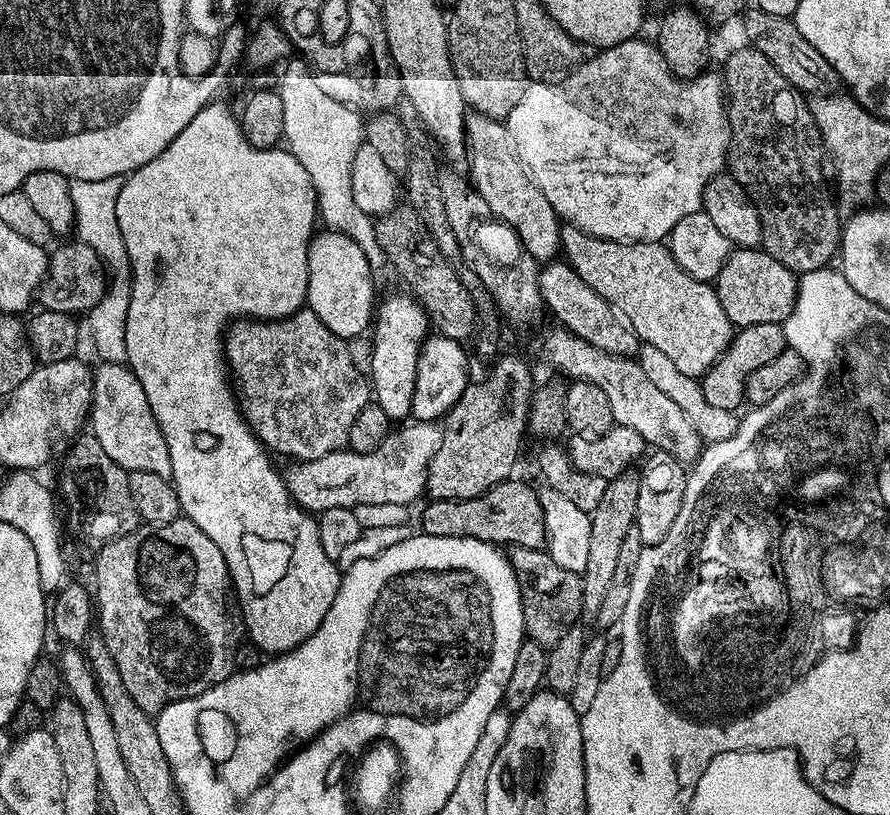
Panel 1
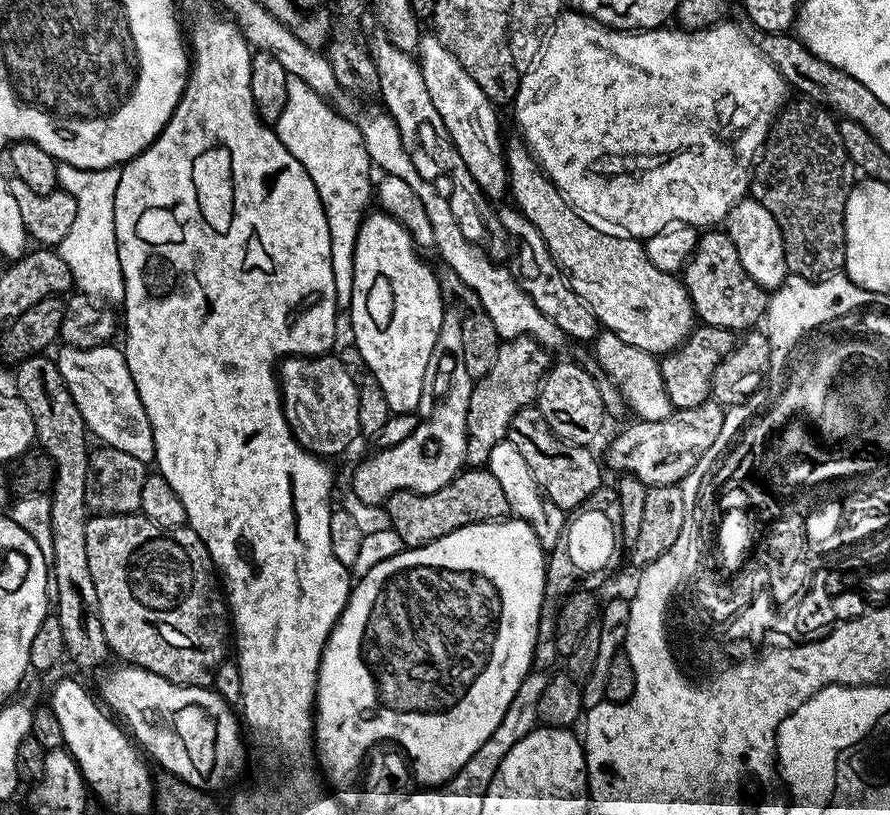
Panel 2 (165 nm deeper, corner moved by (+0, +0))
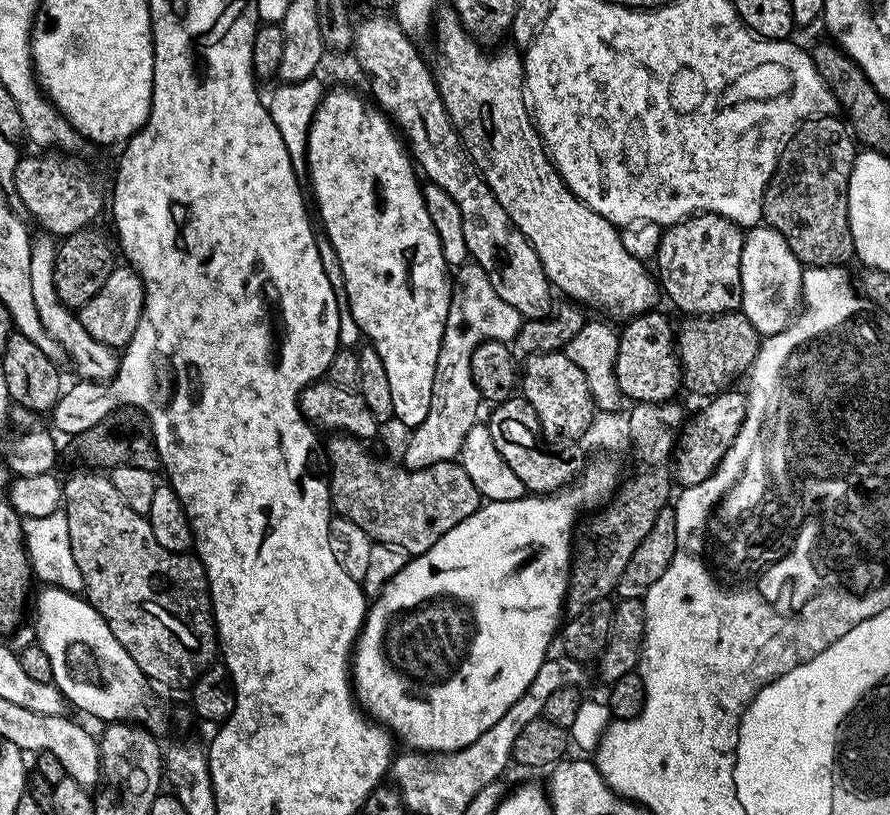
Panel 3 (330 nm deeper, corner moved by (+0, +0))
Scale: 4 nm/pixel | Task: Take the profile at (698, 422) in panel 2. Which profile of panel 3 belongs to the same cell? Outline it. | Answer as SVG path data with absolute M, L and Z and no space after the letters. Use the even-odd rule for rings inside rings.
M725 390L719 396L711 397L708 404L696 417L685 423L678 436L674 449L674 480L677 485L689 488L698 486L698 482L706 482L710 474L722 462L727 451L739 441L742 435L743 420L747 416L748 396L743 391Z

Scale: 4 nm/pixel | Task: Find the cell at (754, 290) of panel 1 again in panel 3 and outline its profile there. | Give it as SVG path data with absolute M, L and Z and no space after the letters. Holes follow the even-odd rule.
M701 212L663 229L654 257L658 284L689 317L720 316L740 306L740 263L745 229L725 216Z

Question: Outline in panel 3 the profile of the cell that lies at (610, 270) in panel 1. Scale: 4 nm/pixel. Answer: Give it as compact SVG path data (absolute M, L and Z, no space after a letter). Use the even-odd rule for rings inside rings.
M444 6L437 11L435 17L434 17L434 37L436 36L436 64L434 60L434 75L436 78L436 85L438 86L438 90L440 91L440 97L442 98L442 102L446 106L446 114L450 118L450 122L454 127L456 128L456 133L460 135L460 141L464 143L464 151L468 153L468 157L472 160L473 164L476 165L476 169L479 170L481 176L484 177L484 180L488 185L490 186L490 190L494 194L494 198L498 198L498 202L502 202L502 210L506 210L506 214L508 217L512 220L512 225L514 225L521 234L525 236L526 239L530 242L530 246L534 246L534 250L538 254L538 258L542 262L542 270L544 271L545 274L548 276L548 283L552 285L553 289L557 293L560 292L565 292L567 299L572 302L579 302L581 305L587 306L589 309L592 308L601 308L602 311L604 312L609 312L610 315L612 316L624 316L623 318L631 318L633 316L640 316L644 312L651 312L653 309L657 307L656 304L656 292L658 296L658 280L655 275L650 271L649 265L645 263L645 261L639 260L638 258L634 258L634 254L628 253L626 250L626 246L622 246L622 242L620 241L620 228L617 227L617 225L612 224L609 220L606 218L602 218L602 214L598 214L594 209L592 209L590 206L586 206L585 204L580 201L576 195L571 192L571 190L568 189L566 186L566 182L563 180L562 177L560 177L560 172L556 169L556 165L553 164L552 162L552 157L548 155L548 150L544 146L544 141L541 140L539 132L536 130L536 126L534 123L534 117L530 111L530 104L529 101L526 99L526 89L524 86L524 62L521 56L521 53L519 51L516 52L488 52L492 50L485 50L480 41L475 40L474 37L472 37L467 30L460 25L460 19L458 18L458 14L454 9L452 9L450 6Z

